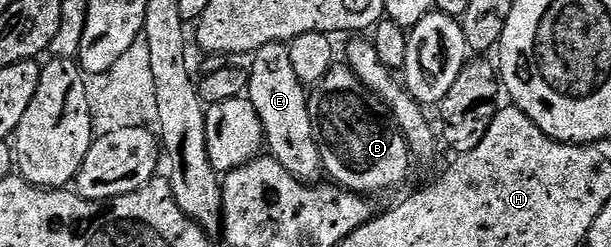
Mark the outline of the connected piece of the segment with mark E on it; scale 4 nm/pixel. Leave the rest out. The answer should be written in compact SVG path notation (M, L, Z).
M270 43L260 51L250 56L249 74L247 77L246 98L251 100L253 109L257 109L257 117L263 126L263 137L266 150L270 158L276 159L290 175L297 177L308 185L314 184L315 179L324 170L325 164L321 161L317 141L313 133L313 121L309 117L309 91L304 84L297 81L297 75L293 73L293 65L289 62L289 53L286 46L281 43Z

